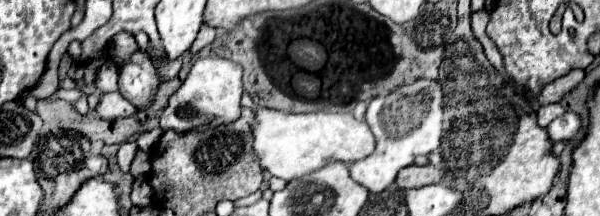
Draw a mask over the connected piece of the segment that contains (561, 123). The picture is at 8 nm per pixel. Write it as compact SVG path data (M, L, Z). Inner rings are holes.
M565 112L561 116L557 116L549 126L547 126L547 136L551 142L559 142L559 140L571 140L581 128L579 116L573 112Z

